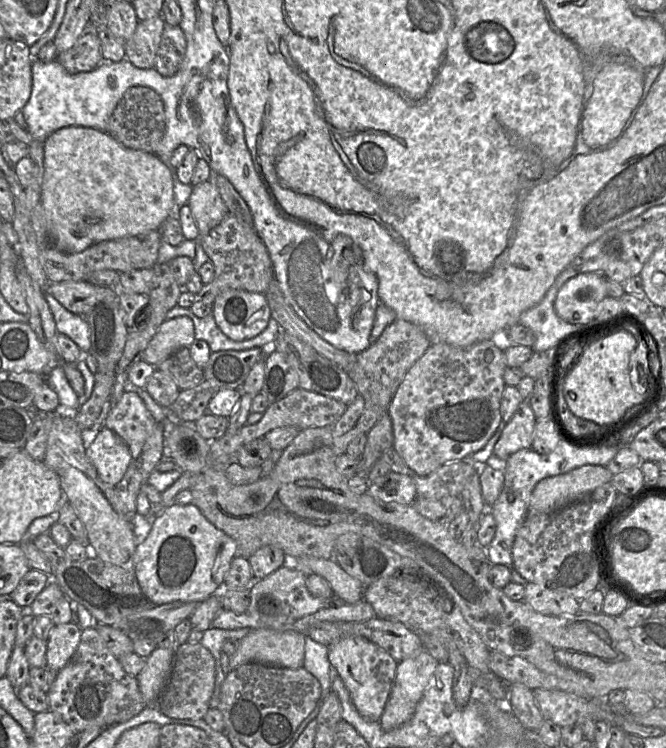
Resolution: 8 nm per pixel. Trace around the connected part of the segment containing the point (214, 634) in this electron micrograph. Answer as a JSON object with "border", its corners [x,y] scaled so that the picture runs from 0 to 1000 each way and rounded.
{"border":[[[315,840],[305,845],[305,852],[300,857],[308,866],[311,866],[323,880],[324,904],[323,918],[320,929],[315,934],[315,945],[327,947],[330,940],[330,925],[333,913],[338,909],[339,901],[332,890],[332,870],[336,860],[344,854],[362,856],[375,845],[374,840],[360,840],[354,842],[338,842],[327,840]]]}

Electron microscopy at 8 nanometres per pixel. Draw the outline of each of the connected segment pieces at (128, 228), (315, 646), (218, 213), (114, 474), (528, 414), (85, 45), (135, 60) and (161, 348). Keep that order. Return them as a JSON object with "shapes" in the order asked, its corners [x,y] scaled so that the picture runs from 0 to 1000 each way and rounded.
{"shapes":[[[[104,168],[87,172],[66,190],[66,230],[62,270],[75,324],[96,338],[119,338],[164,321],[237,307],[263,281],[255,226],[231,205],[191,198],[161,176]]],[[[458,852],[458,881],[455,892],[479,910],[483,924],[480,936],[488,936],[500,924],[494,865],[471,857],[465,852]]],[[[317,227],[315,239],[288,250],[281,271],[297,303],[299,318],[312,313],[344,285],[320,243],[320,233]]],[[[159,571],[150,574],[129,600],[129,608],[150,642],[170,652],[183,642],[198,618],[191,595]]],[[[787,535],[764,564],[740,600],[740,608],[754,616],[782,600],[799,599],[806,559],[791,535]]],[[[126,43],[105,66],[87,71],[84,82],[107,99],[138,95],[155,82],[146,45]]],[[[237,20],[216,28],[209,28],[198,48],[186,57],[189,79],[207,91],[230,91],[246,35],[248,29],[243,20]]],[[[282,422],[249,426],[215,471],[213,480],[234,491],[275,464],[291,457],[291,433]]]]}

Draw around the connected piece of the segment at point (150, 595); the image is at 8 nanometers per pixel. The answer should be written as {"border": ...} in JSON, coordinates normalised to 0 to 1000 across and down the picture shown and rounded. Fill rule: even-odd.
{"border":[[[261,672],[228,694],[221,719],[204,731],[200,763],[212,789],[231,810],[263,803],[302,806],[336,786],[338,770],[354,743],[354,725],[314,698],[291,674]]]}

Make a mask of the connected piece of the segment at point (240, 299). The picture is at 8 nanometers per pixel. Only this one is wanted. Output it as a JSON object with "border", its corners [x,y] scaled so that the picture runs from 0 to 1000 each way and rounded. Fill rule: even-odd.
{"border":[[[356,386],[327,393],[318,408],[318,418],[326,436],[351,456],[386,449],[407,425],[398,393]]]}

